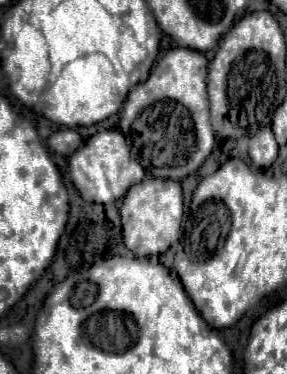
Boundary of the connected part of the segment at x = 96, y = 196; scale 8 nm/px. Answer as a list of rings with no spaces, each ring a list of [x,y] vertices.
[[[105,130],[91,136],[79,150],[75,150],[69,156],[69,174],[81,198],[99,204],[111,204],[123,198],[129,186],[121,180],[121,164],[127,158],[129,158],[129,146],[119,130]]]

